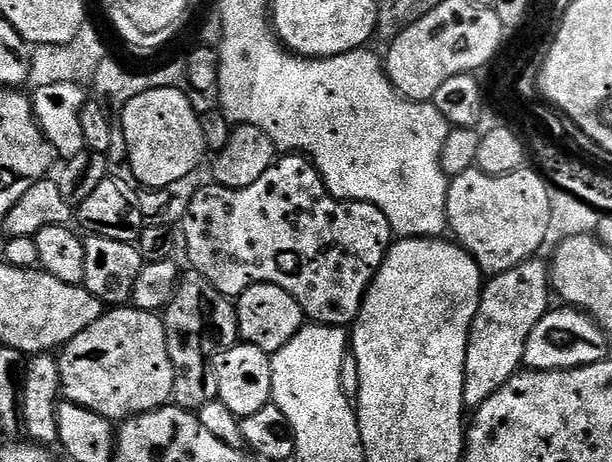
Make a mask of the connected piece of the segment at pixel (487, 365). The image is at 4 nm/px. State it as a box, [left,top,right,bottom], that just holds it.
[463,258,553,410]

